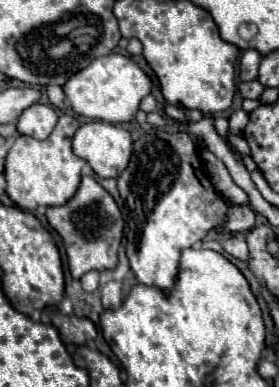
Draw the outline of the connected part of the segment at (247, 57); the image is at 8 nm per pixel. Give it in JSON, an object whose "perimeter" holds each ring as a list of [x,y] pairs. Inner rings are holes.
{"perimeter":[[[244,50],[240,56],[240,80],[256,80],[260,54],[254,50]]]}

